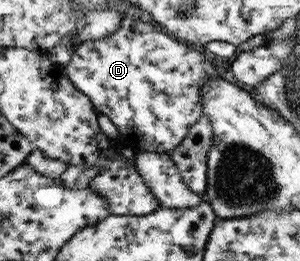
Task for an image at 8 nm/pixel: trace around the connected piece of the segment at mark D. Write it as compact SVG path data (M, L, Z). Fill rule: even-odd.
M134 16L120 20L119 26L105 38L76 44L64 72L71 84L90 98L94 112L106 116L116 126L122 147L134 149L135 154L173 151L203 115L202 84L217 76L217 70L199 54L197 47L189 46L170 34L155 31L152 25Z

